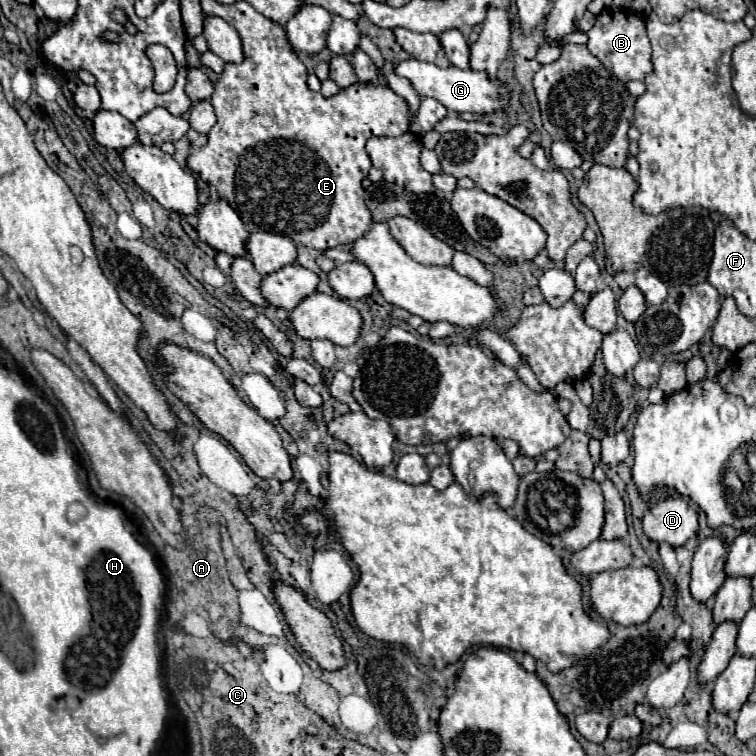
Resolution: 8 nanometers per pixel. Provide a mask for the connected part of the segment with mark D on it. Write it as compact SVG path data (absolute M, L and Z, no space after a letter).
M668 497L658 501L644 515L644 535L654 543L668 543L670 547L684 545L698 531L696 511L682 497Z

